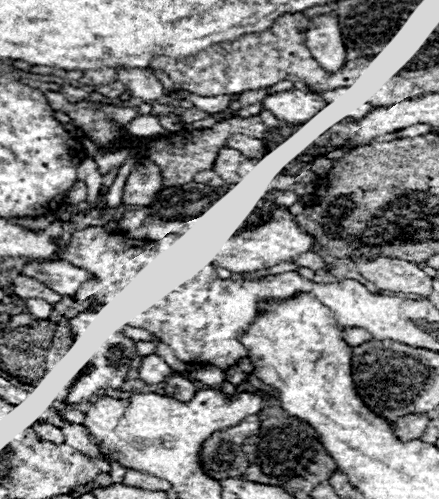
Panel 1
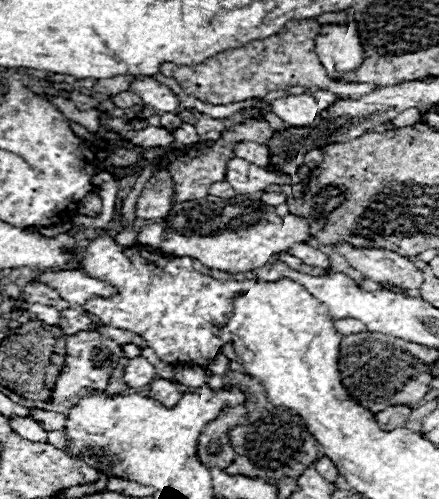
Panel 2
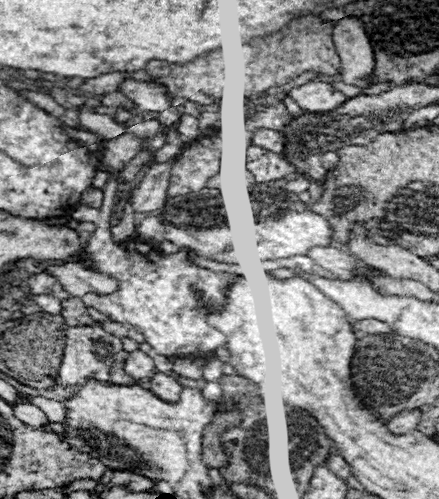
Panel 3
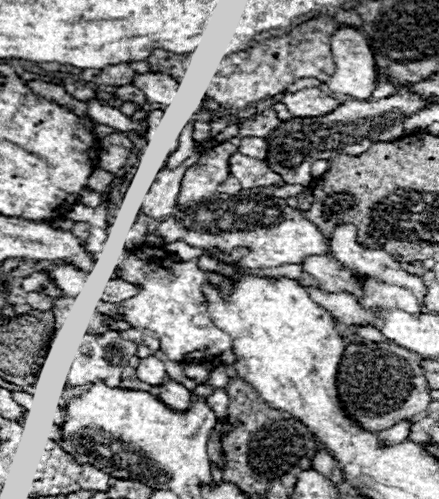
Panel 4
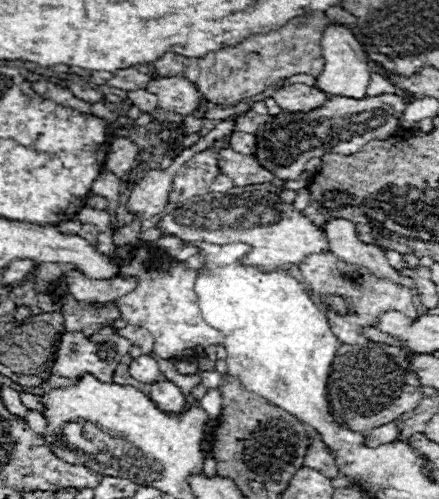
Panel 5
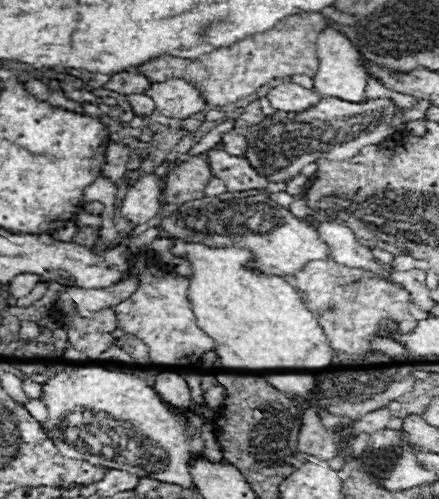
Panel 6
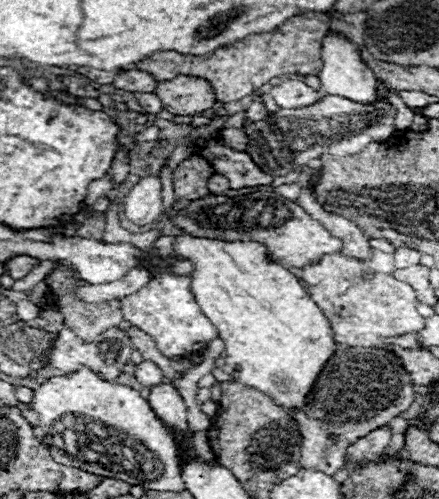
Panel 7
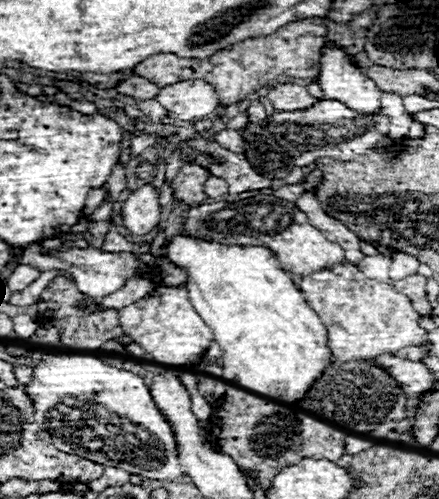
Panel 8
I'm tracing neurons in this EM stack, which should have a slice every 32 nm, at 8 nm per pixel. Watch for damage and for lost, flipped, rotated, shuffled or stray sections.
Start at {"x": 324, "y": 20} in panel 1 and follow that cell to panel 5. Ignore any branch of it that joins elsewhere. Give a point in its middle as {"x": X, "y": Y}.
{"x": 347, "y": 71}

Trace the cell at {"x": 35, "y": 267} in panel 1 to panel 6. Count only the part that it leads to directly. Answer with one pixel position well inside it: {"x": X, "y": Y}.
{"x": 88, "y": 300}

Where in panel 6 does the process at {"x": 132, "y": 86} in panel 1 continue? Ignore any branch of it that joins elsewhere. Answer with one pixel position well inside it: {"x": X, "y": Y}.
{"x": 181, "y": 99}

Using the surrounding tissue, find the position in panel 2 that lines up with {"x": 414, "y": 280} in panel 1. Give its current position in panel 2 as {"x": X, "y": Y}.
{"x": 406, "y": 274}

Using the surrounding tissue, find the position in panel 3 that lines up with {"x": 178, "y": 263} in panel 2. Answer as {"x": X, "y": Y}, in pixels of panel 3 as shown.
{"x": 172, "y": 256}

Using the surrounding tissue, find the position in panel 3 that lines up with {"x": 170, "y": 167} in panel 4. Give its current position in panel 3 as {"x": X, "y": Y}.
{"x": 159, "y": 162}

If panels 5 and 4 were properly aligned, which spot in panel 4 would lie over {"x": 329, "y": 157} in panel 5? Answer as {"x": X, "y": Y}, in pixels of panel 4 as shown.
{"x": 336, "y": 160}

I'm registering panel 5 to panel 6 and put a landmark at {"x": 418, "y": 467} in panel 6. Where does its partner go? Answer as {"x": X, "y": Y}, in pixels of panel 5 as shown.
{"x": 422, "y": 483}

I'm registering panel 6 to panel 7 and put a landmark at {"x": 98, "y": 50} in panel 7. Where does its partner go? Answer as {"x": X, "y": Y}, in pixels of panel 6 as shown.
{"x": 93, "y": 52}

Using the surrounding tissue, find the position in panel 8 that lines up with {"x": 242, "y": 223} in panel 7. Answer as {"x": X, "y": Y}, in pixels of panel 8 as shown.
{"x": 241, "y": 227}

